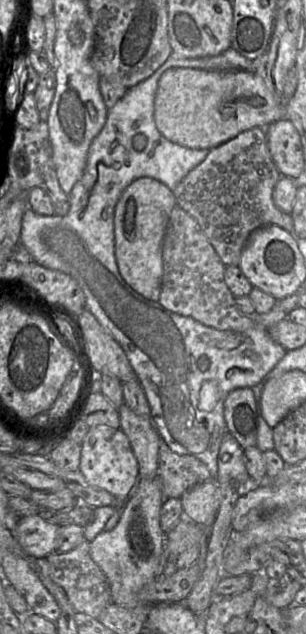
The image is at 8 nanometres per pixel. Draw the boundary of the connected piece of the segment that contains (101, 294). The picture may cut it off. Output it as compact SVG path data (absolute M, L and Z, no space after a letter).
M233 47L217 56L196 59L183 58L172 52L149 78L128 89L126 94L108 109L106 123L89 148L83 175L68 194L69 212L64 216L43 216L28 207L22 218L19 244L30 254L32 261L46 268L61 271L77 281L85 296L86 309L124 350L145 392L150 407L150 419L160 438L176 454L191 455L202 461L207 466L211 479L215 480L218 474L218 454L227 432L224 401L228 393L236 388L252 388L259 384L287 351L270 337L268 328L254 326L246 331L217 330L191 317L171 312L158 301L146 299L137 293L118 270L115 258L114 211L123 191L141 177L156 179L173 191L209 154L210 149L191 149L169 141L156 126L154 102L158 81L166 70L173 67L250 71L254 70L254 62Z

